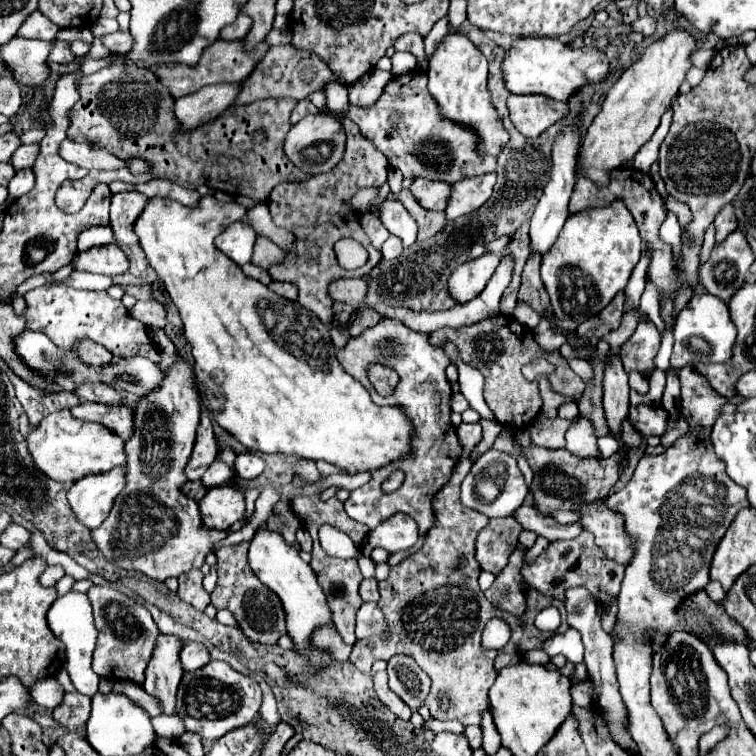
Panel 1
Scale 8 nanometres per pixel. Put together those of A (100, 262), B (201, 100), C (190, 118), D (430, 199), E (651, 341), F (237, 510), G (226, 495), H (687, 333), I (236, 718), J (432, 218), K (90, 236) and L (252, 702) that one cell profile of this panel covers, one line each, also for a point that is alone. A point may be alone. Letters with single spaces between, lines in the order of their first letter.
A
B C
D
E
F G
H
I L
J
K

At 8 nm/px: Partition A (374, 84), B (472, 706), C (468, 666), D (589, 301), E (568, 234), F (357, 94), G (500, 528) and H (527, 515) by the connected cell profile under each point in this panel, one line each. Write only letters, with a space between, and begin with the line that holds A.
A F
B C
D E
G
H

